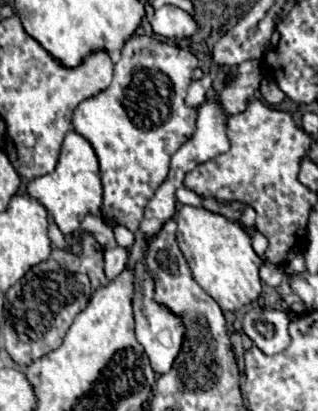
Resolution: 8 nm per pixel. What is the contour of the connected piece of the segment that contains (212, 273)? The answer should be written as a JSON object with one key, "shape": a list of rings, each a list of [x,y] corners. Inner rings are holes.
{"shape":[[[183,206],[177,216],[177,242],[179,248],[193,272],[195,282],[223,308],[223,310],[239,310],[251,302],[255,302],[261,294],[261,258],[255,254],[251,246],[251,238],[245,230],[229,222],[219,214],[211,214],[209,210]]]}

